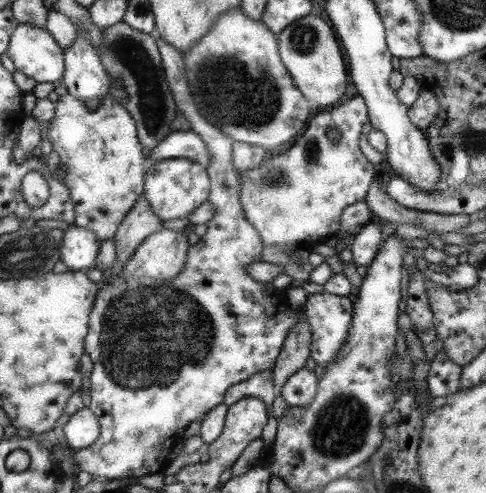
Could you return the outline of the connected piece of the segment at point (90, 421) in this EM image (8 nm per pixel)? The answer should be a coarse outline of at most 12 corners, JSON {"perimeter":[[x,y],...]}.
{"perimeter":[[83,407],[63,431],[71,451],[93,444],[100,434],[97,416]]}

